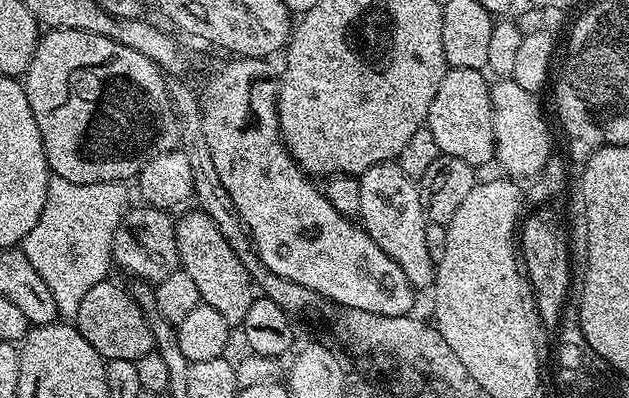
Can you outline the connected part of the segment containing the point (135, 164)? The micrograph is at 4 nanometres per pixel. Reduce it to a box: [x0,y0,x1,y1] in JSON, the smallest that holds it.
[24,28,179,184]

